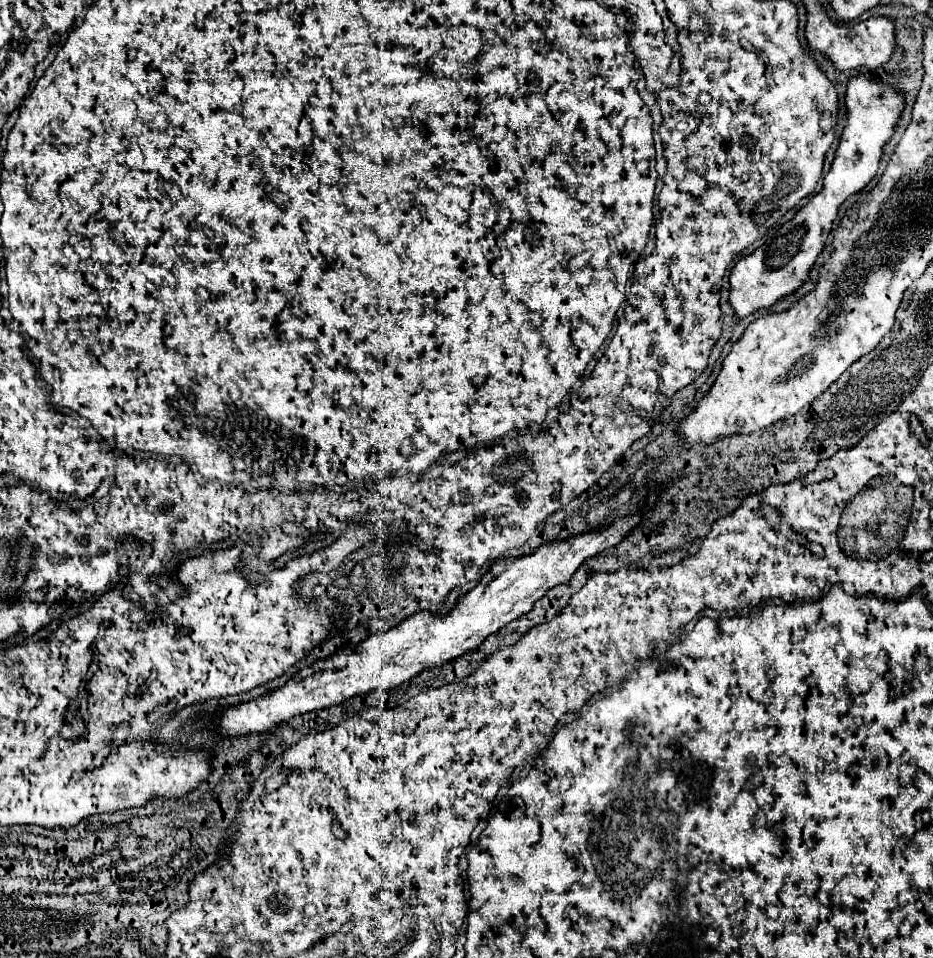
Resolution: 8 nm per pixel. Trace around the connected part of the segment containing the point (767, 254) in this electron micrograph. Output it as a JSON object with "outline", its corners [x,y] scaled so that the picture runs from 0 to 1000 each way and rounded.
{"outline":[[[916,79],[908,88],[906,98],[908,129],[904,134],[899,154],[889,182],[882,186],[882,198],[874,203],[846,232],[841,232],[833,246],[807,261],[803,267],[790,271],[781,288],[781,317],[792,332],[798,332],[816,322],[829,319],[835,311],[852,305],[867,288],[871,273],[884,257],[899,215],[916,200],[925,198],[938,184],[946,152],[955,144],[964,119],[970,111],[968,98],[953,90],[942,90],[925,79]]]}

